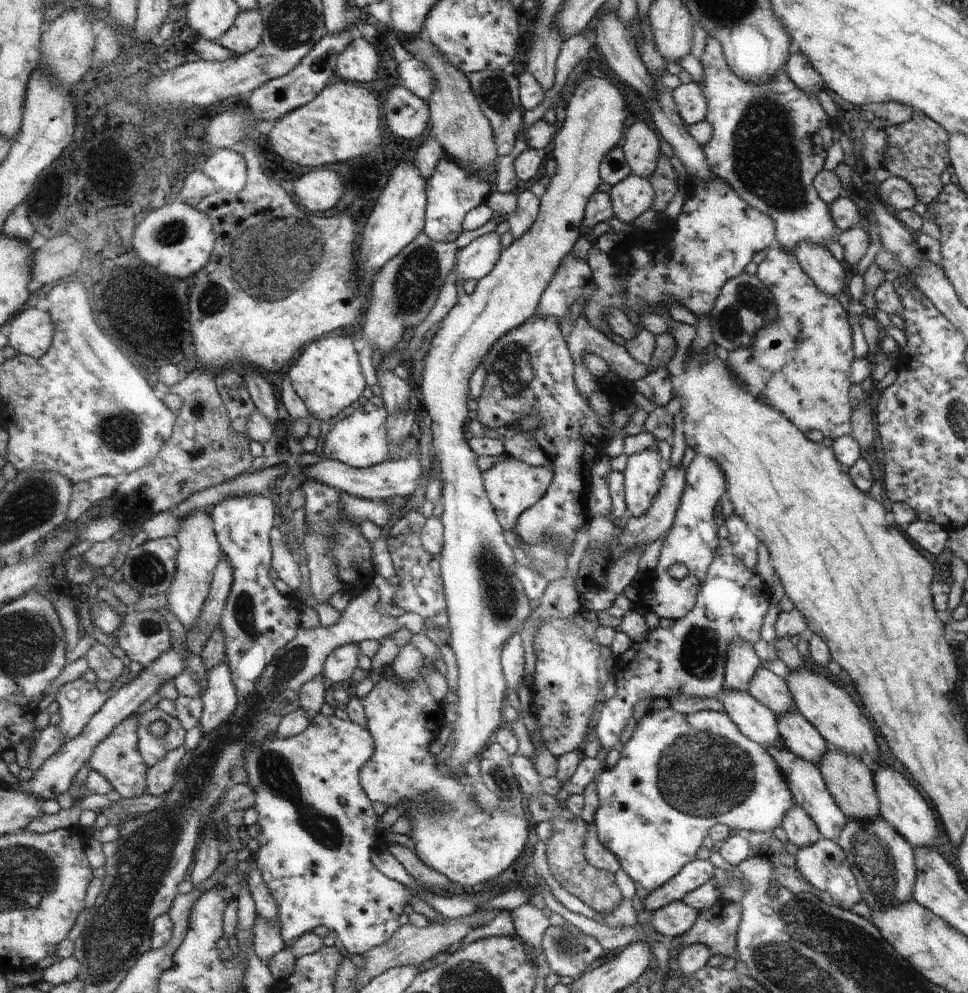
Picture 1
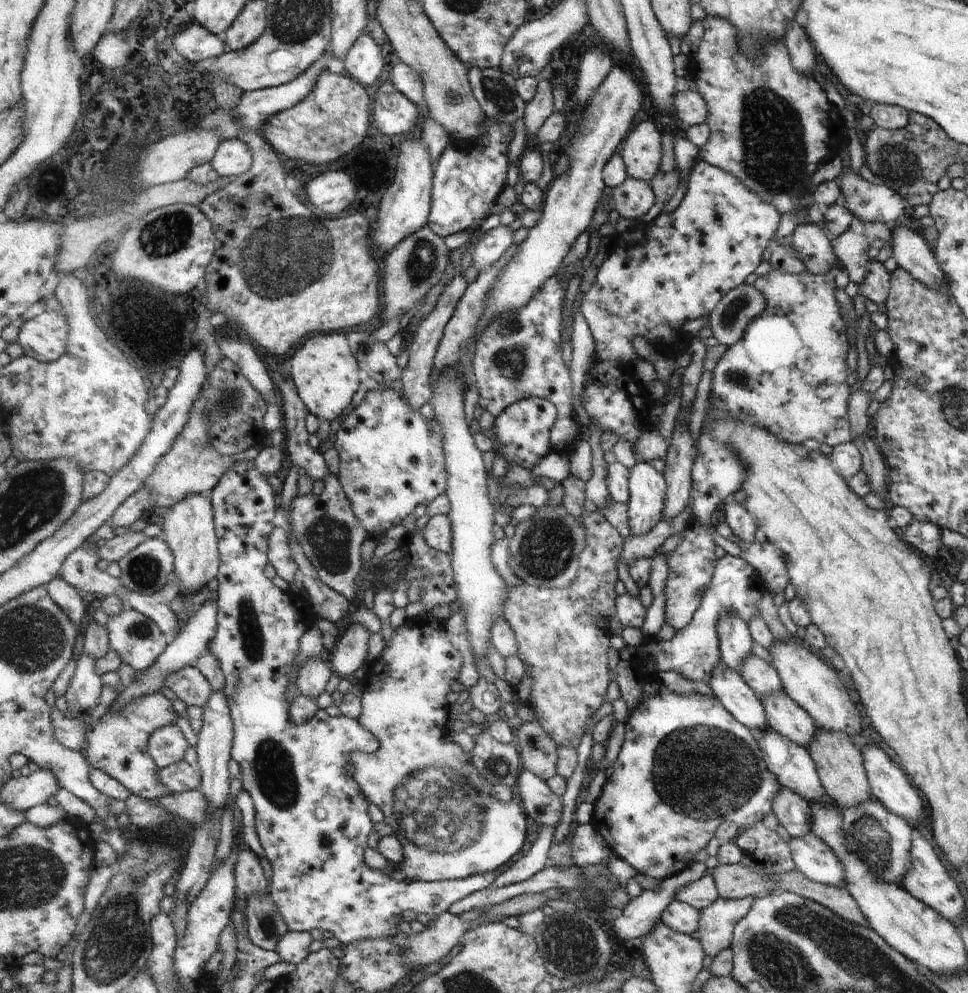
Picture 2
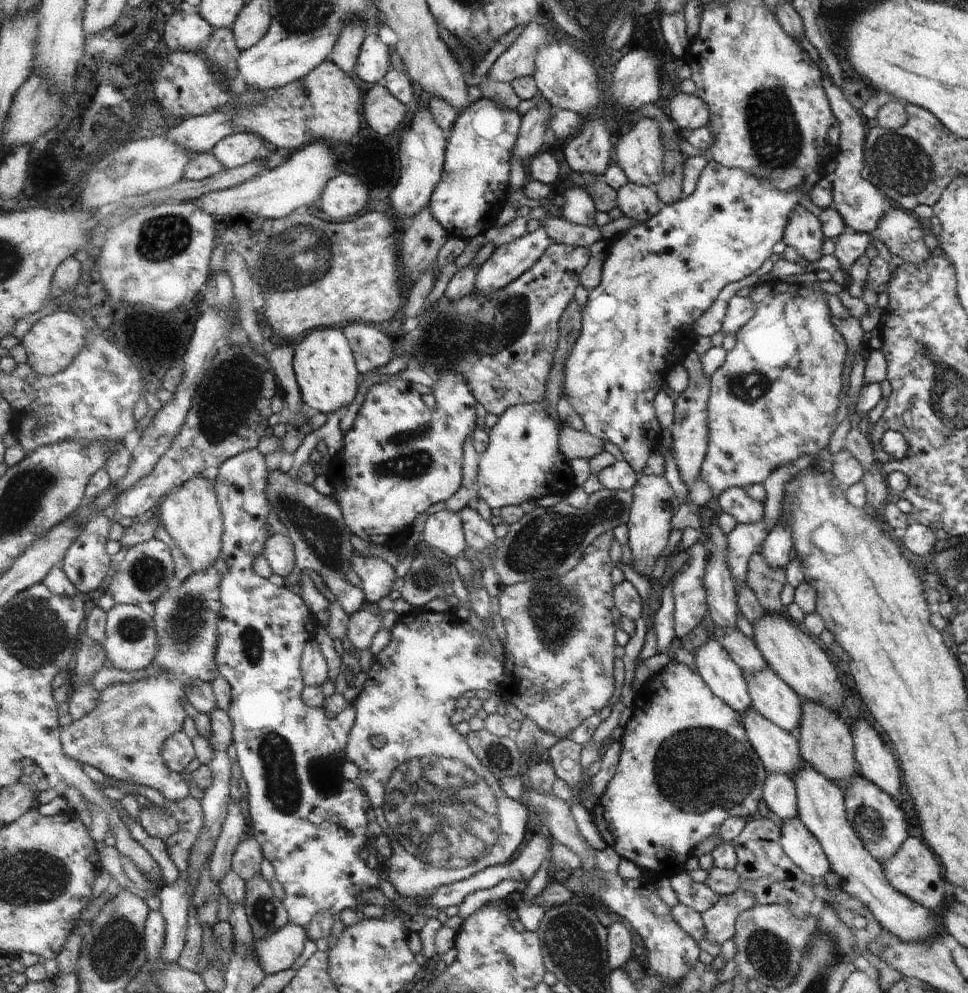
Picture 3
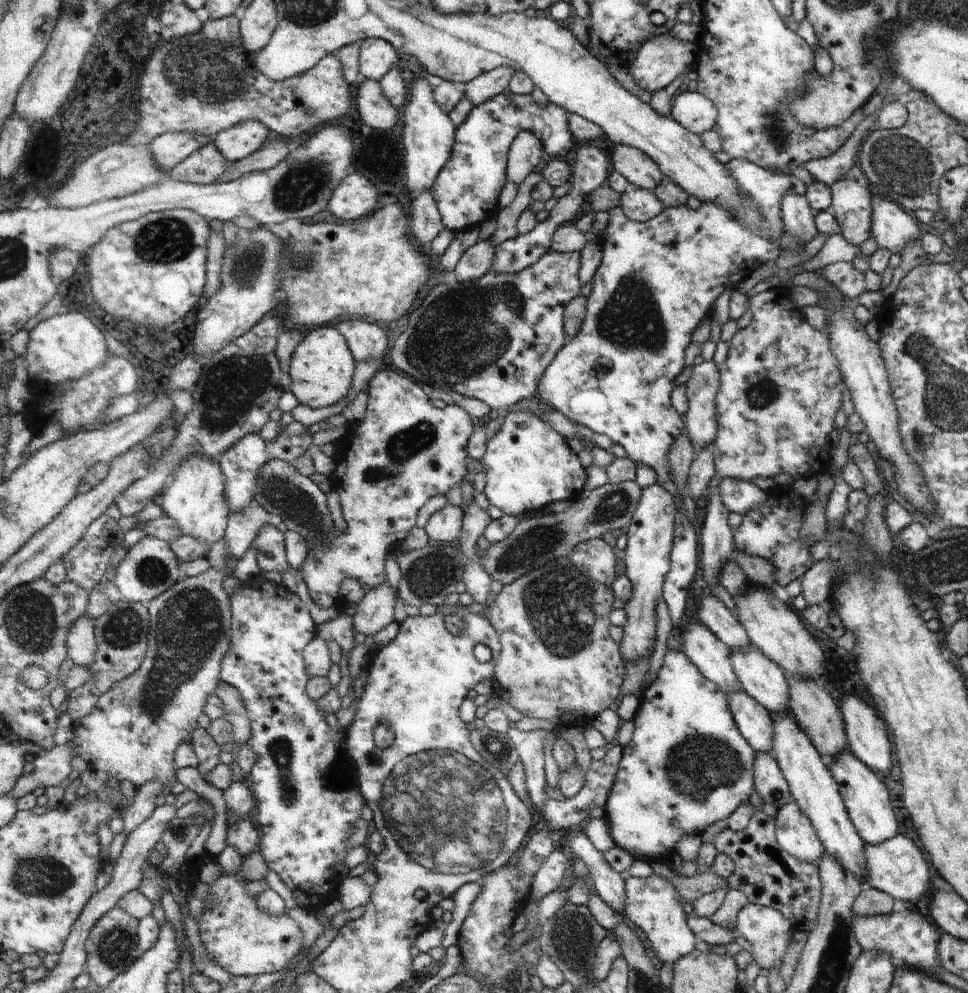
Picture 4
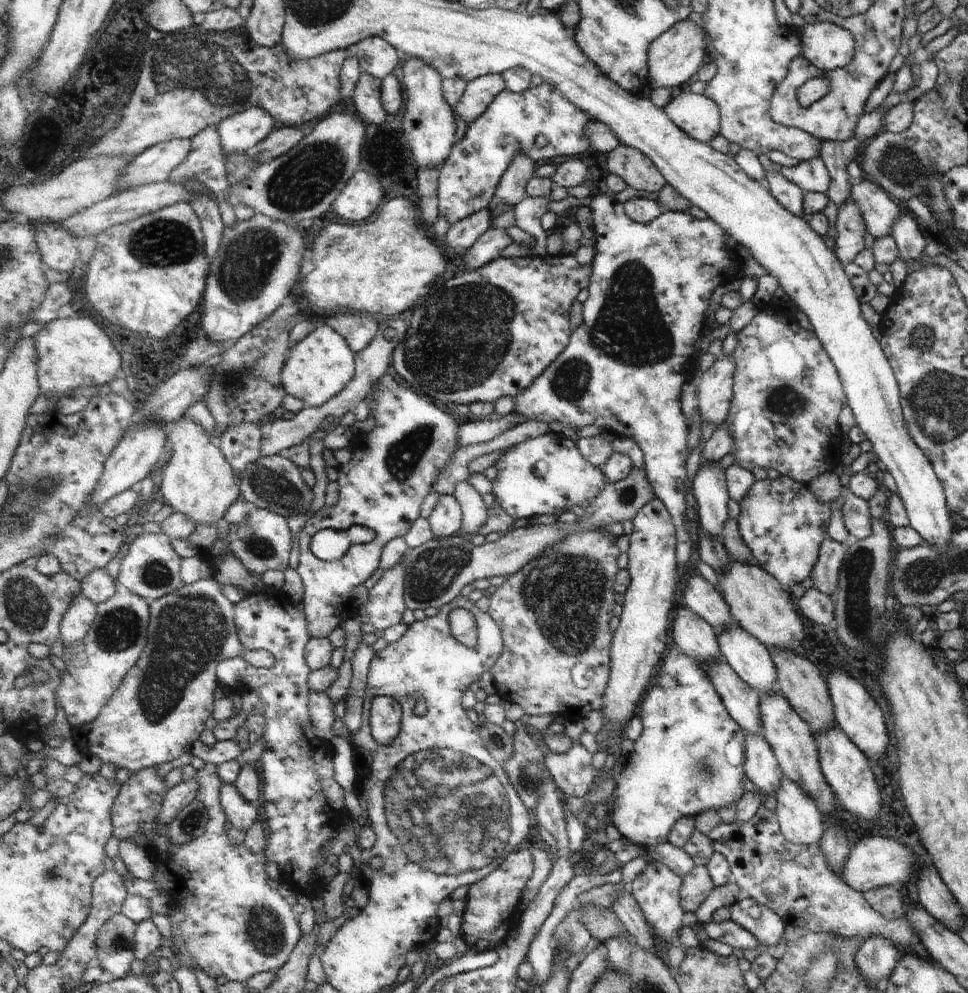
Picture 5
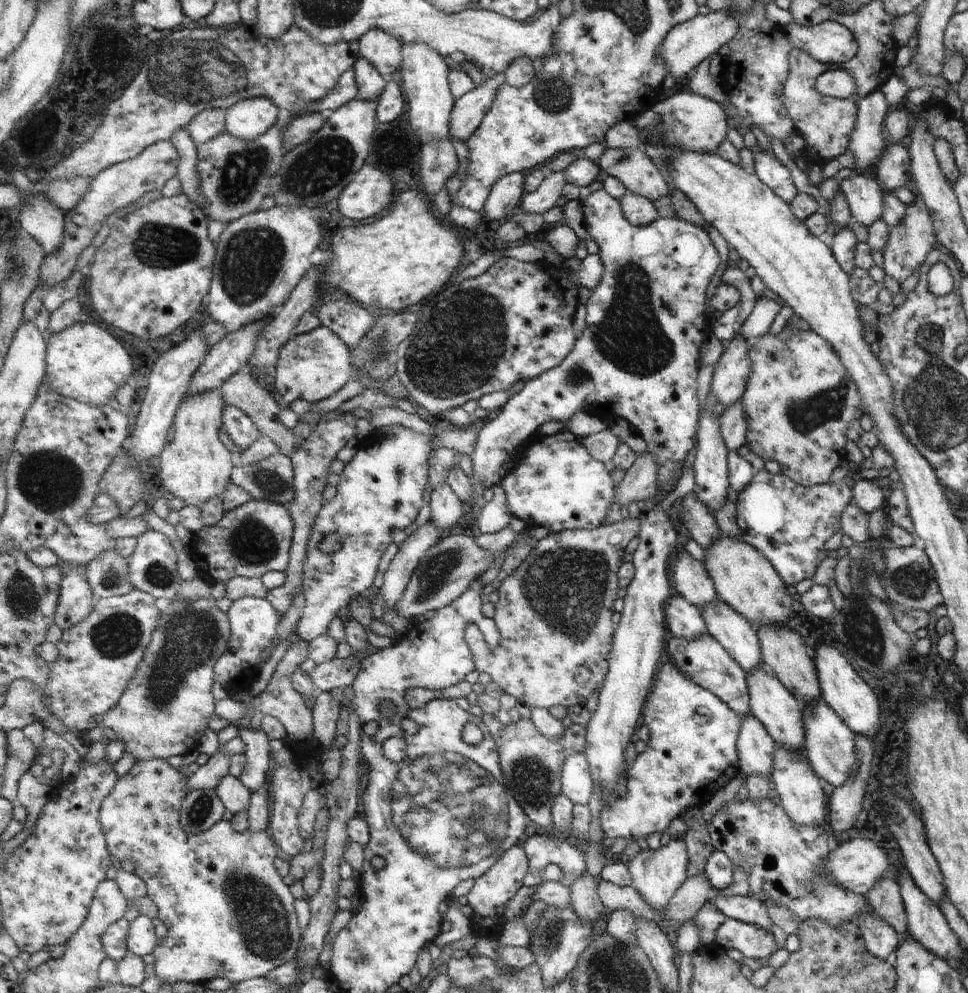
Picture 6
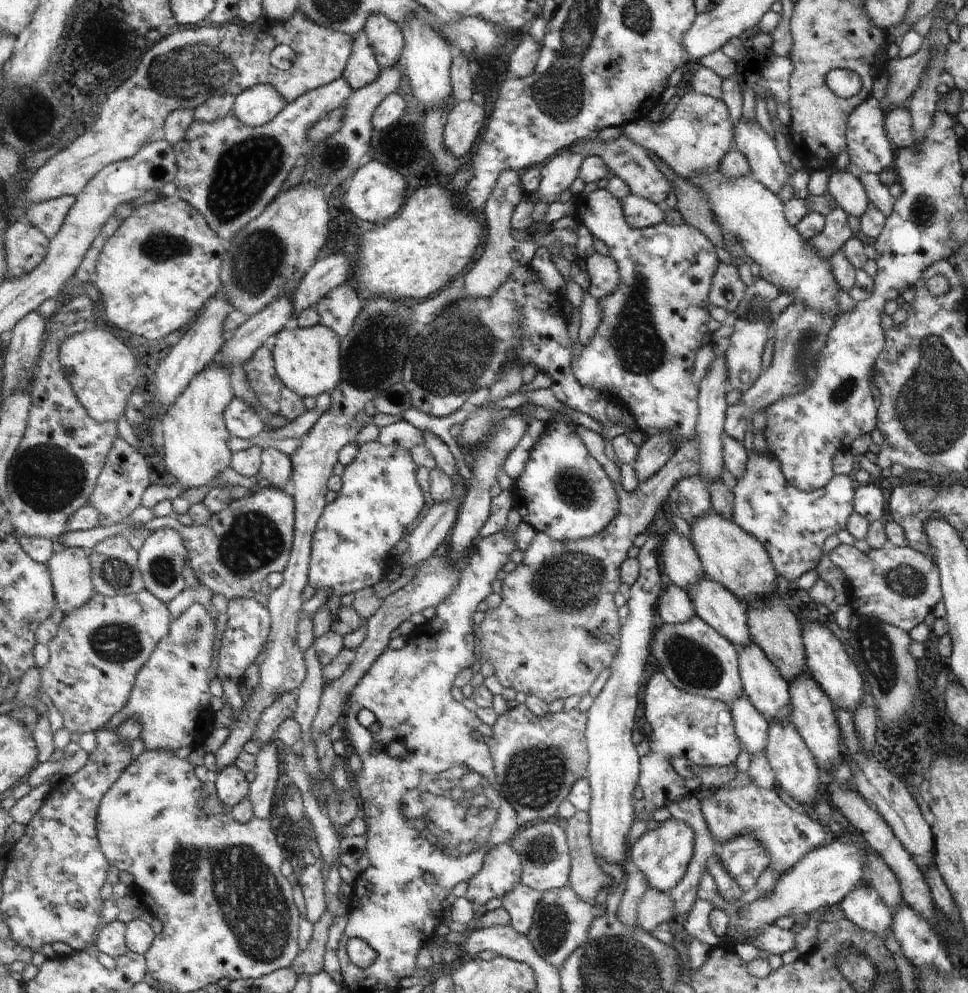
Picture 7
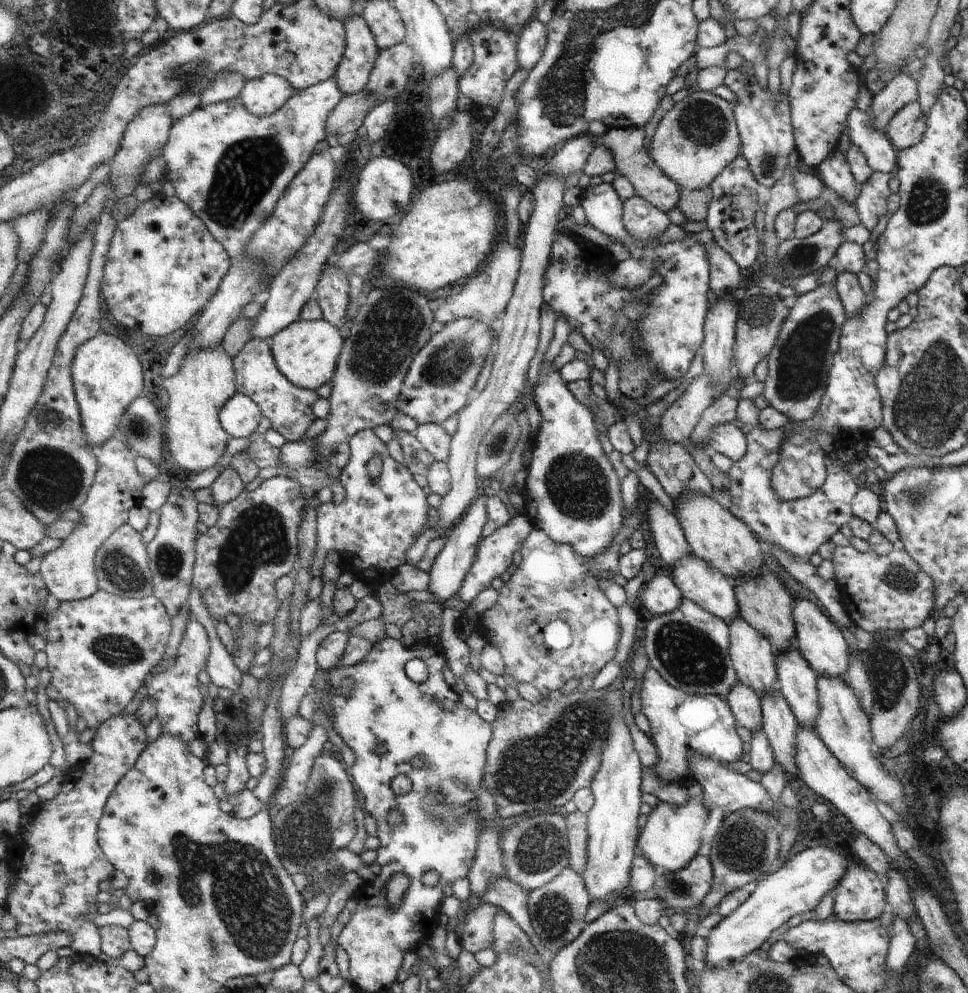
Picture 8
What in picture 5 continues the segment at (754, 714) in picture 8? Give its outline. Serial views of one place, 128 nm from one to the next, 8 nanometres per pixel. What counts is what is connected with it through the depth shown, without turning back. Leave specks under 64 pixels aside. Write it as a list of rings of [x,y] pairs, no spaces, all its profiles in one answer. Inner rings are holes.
[[[745,733],[743,743],[743,772],[763,797],[774,794],[782,770],[765,739],[758,734]]]

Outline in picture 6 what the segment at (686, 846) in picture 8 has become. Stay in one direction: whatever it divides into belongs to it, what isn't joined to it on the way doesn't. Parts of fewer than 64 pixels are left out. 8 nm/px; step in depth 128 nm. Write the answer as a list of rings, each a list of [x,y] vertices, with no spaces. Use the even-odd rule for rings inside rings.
[[[664,838],[658,849],[649,849],[642,845],[642,849],[630,858],[627,864],[633,880],[633,886],[643,895],[643,898],[659,912],[664,911],[670,904],[671,898],[678,893],[688,875],[690,855],[687,852],[685,838]]]

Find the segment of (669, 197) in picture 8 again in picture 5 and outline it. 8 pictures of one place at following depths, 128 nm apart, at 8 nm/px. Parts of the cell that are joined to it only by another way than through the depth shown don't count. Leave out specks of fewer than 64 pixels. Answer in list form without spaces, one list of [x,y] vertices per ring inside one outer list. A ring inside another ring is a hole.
[[[621,144],[605,158],[604,168],[623,178],[638,191],[648,190],[659,194],[668,184],[658,166],[639,149]]]

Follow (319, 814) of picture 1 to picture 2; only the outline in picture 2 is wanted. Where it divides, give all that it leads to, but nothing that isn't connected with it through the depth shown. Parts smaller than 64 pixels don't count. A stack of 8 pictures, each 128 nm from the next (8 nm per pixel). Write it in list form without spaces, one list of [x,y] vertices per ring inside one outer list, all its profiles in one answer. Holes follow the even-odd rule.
[[[251,459],[237,461],[234,464],[234,467],[229,469],[228,472],[221,477],[219,484],[212,490],[211,498],[215,509],[215,524],[218,533],[218,547],[222,565],[220,566],[218,577],[215,579],[216,582],[218,582],[218,627],[215,638],[210,640],[209,649],[220,662],[221,668],[226,676],[224,693],[227,697],[229,708],[231,709],[235,727],[232,758],[240,765],[243,789],[252,797],[254,803],[254,830],[272,868],[270,886],[271,896],[274,898],[279,910],[282,912],[283,918],[288,924],[288,930],[311,932],[311,930],[315,930],[315,928],[321,928],[321,930],[332,932],[341,944],[344,945],[363,941],[368,938],[386,938],[390,940],[395,934],[395,930],[397,930],[397,925],[403,920],[403,912],[412,910],[420,918],[430,920],[435,915],[443,914],[443,912],[451,908],[452,904],[467,898],[470,894],[482,891],[483,889],[489,889],[494,882],[498,880],[497,874],[499,874],[499,872],[476,874],[464,879],[449,879],[446,881],[396,881],[389,878],[389,876],[381,869],[373,869],[367,866],[363,854],[365,854],[365,850],[367,850],[367,846],[369,846],[369,844],[367,844],[367,842],[369,842],[369,834],[373,832],[373,826],[375,826],[376,822],[373,822],[371,816],[369,816],[370,801],[365,797],[365,794],[363,794],[361,786],[359,786],[352,777],[347,776],[343,770],[345,770],[347,764],[350,764],[349,762],[351,762],[351,754],[353,754],[353,752],[361,751],[367,754],[376,753],[381,746],[381,742],[379,738],[377,738],[370,730],[367,730],[358,719],[343,715],[331,717],[325,712],[325,709],[319,709],[311,720],[308,720],[302,725],[296,725],[291,720],[290,706],[292,704],[288,701],[288,692],[290,691],[291,685],[294,682],[294,677],[296,676],[296,657],[300,653],[301,639],[303,638],[303,635],[315,625],[317,614],[315,613],[309,598],[290,590],[283,591],[281,588],[277,588],[277,586],[265,576],[265,566],[270,563],[270,558],[268,557],[270,552],[270,536],[275,528],[271,522],[273,522],[275,514],[277,514],[279,499],[275,495],[275,492],[273,492],[271,484],[265,479],[265,475],[261,474],[261,472],[255,468],[255,464],[253,464]],[[319,808],[325,811],[325,818],[322,820],[321,818],[317,818],[317,810],[319,810]]]

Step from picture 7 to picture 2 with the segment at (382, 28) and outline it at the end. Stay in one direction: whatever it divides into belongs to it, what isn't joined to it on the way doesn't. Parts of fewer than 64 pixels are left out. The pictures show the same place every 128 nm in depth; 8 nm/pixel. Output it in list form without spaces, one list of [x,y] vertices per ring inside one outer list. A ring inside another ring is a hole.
[[[363,35],[351,47],[343,64],[348,74],[357,82],[371,86],[383,76],[387,60],[387,49],[377,44],[370,35]]]

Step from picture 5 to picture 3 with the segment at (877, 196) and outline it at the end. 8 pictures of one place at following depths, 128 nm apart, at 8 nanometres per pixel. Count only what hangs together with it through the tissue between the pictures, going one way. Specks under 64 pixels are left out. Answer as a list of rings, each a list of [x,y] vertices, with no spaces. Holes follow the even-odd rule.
[[[892,206],[883,214],[872,234],[882,243],[885,256],[895,255],[904,263],[919,266],[933,254],[923,244],[926,232],[913,216]]]

